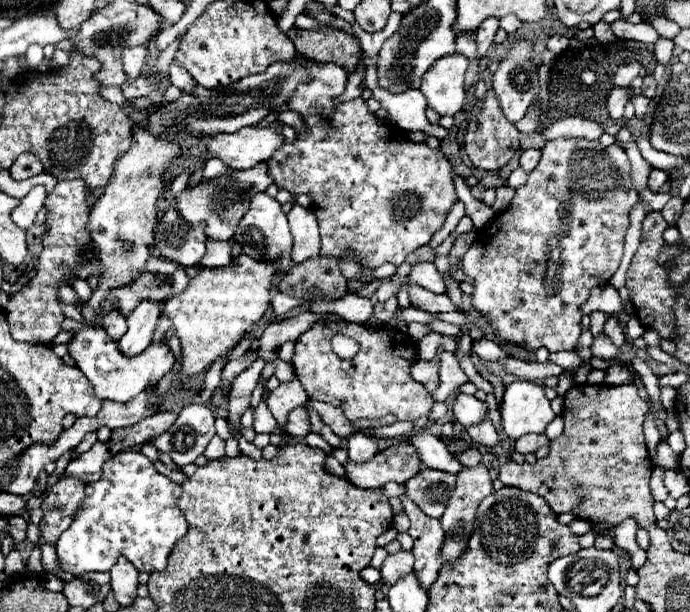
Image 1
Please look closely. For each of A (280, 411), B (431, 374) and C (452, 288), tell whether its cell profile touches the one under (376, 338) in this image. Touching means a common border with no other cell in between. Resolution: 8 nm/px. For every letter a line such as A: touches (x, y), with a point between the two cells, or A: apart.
A: touches (302, 386)
B: touches (418, 381)
C: apart

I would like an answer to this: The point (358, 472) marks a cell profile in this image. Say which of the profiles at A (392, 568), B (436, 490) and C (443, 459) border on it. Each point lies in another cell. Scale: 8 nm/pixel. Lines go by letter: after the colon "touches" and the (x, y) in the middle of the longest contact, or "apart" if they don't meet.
A: apart
B: touches (413, 476)
C: touches (417, 451)

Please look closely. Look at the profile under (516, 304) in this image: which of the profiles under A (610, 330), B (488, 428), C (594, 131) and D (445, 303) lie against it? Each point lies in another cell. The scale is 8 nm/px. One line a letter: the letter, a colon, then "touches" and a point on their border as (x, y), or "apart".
A: apart
B: apart
C: touches (573, 137)
D: apart

